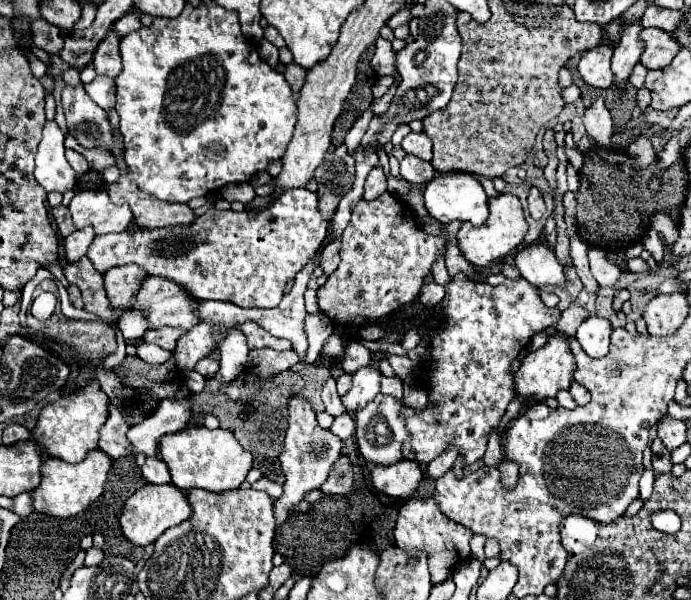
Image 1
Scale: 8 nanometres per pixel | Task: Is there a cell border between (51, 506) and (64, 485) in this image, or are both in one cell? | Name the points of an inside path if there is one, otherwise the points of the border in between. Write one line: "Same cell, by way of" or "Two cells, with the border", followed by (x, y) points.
Same cell, by way of (54, 496)

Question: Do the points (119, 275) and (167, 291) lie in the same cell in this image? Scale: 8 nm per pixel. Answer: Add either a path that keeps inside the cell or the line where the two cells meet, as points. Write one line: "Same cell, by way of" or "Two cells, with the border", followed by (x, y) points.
Two cells, with the border (111, 307), (128, 309), (131, 306), (131, 299), (135, 297), (136, 292), (140, 289), (147, 275)

